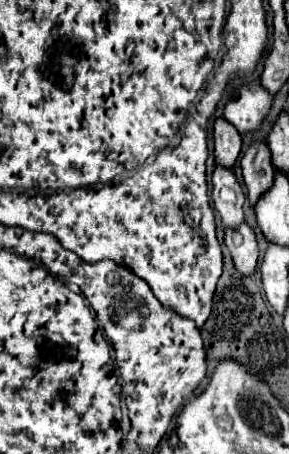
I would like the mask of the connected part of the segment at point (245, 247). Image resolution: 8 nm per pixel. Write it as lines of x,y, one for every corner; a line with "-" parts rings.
242,222
236,230
228,230
224,242
232,254
234,266
242,276
252,276
258,264
258,246
252,228

